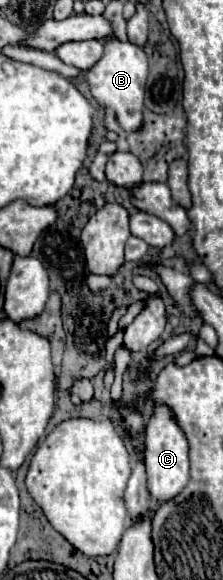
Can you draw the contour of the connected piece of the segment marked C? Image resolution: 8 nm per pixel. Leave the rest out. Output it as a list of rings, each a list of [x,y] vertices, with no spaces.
[[[156,404],[146,426],[146,442],[144,442],[148,490],[150,490],[150,498],[156,504],[174,498],[188,484],[188,450],[190,446],[186,434],[182,432],[172,408],[166,404]]]

